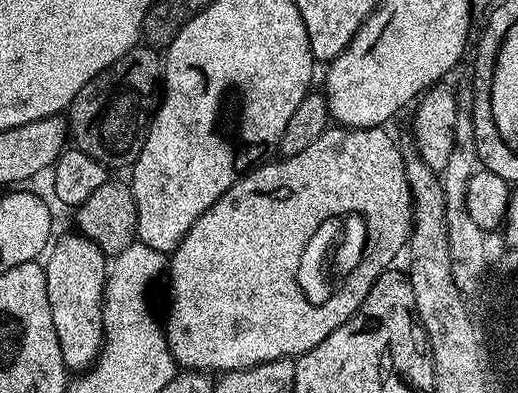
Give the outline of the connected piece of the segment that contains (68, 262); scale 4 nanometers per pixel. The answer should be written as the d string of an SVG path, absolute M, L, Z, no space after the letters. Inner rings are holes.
M75 236L57 240L47 250L48 261L45 260L43 266L50 315L54 315L54 329L58 331L58 347L62 347L64 366L69 371L82 371L99 356L104 343L106 254L89 237Z

